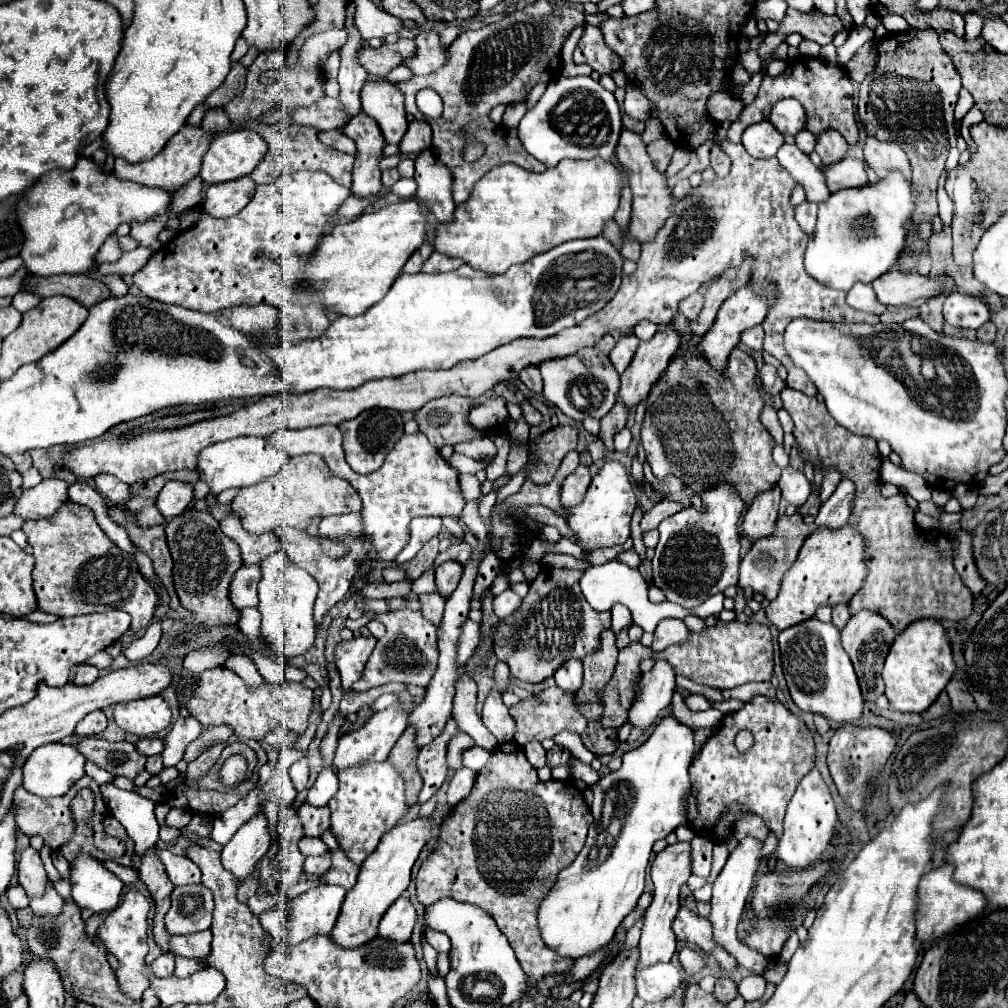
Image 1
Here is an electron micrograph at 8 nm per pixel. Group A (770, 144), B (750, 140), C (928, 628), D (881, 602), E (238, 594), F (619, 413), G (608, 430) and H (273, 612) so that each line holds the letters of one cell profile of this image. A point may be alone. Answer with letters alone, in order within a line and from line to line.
A B
C
D
E
F G
H

